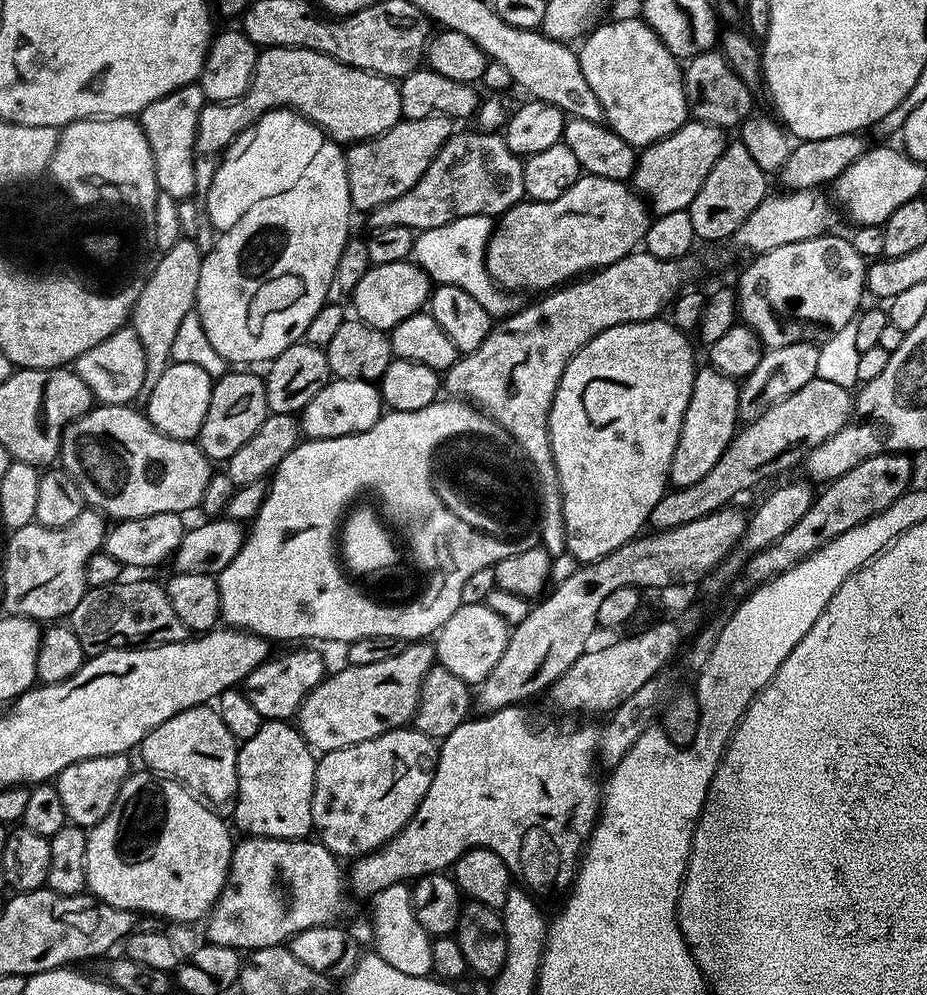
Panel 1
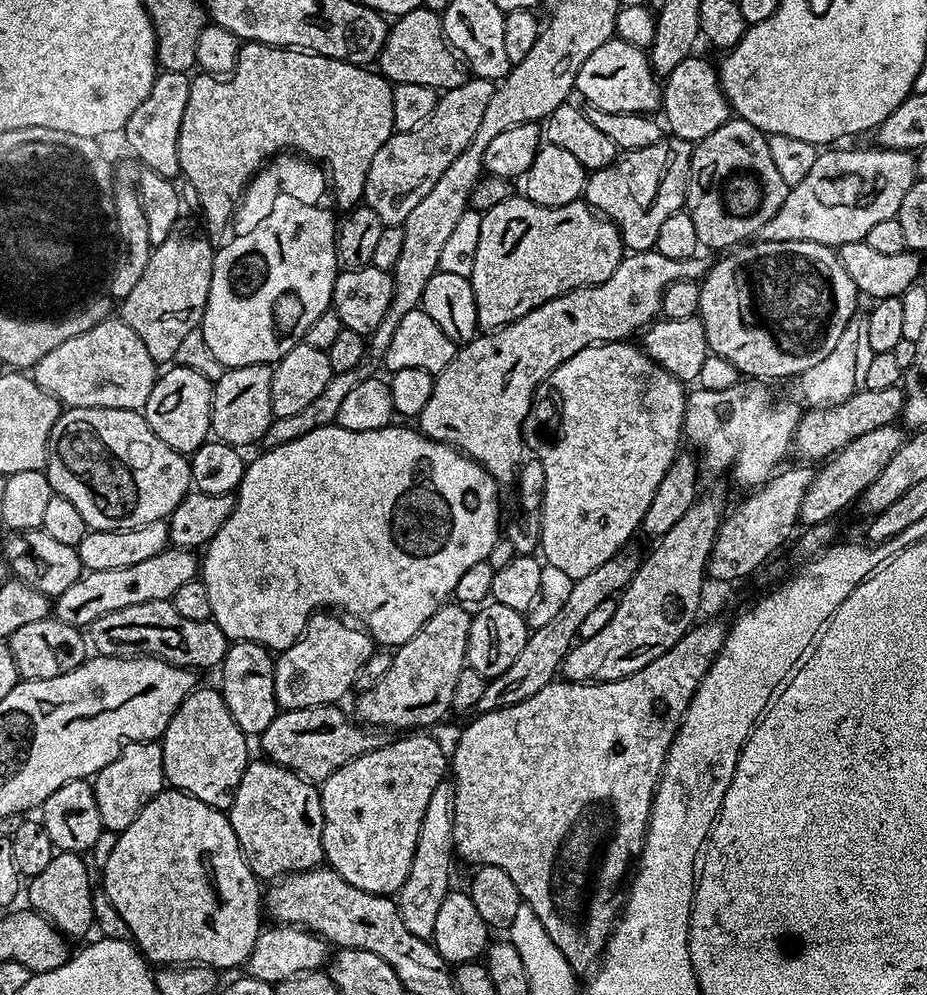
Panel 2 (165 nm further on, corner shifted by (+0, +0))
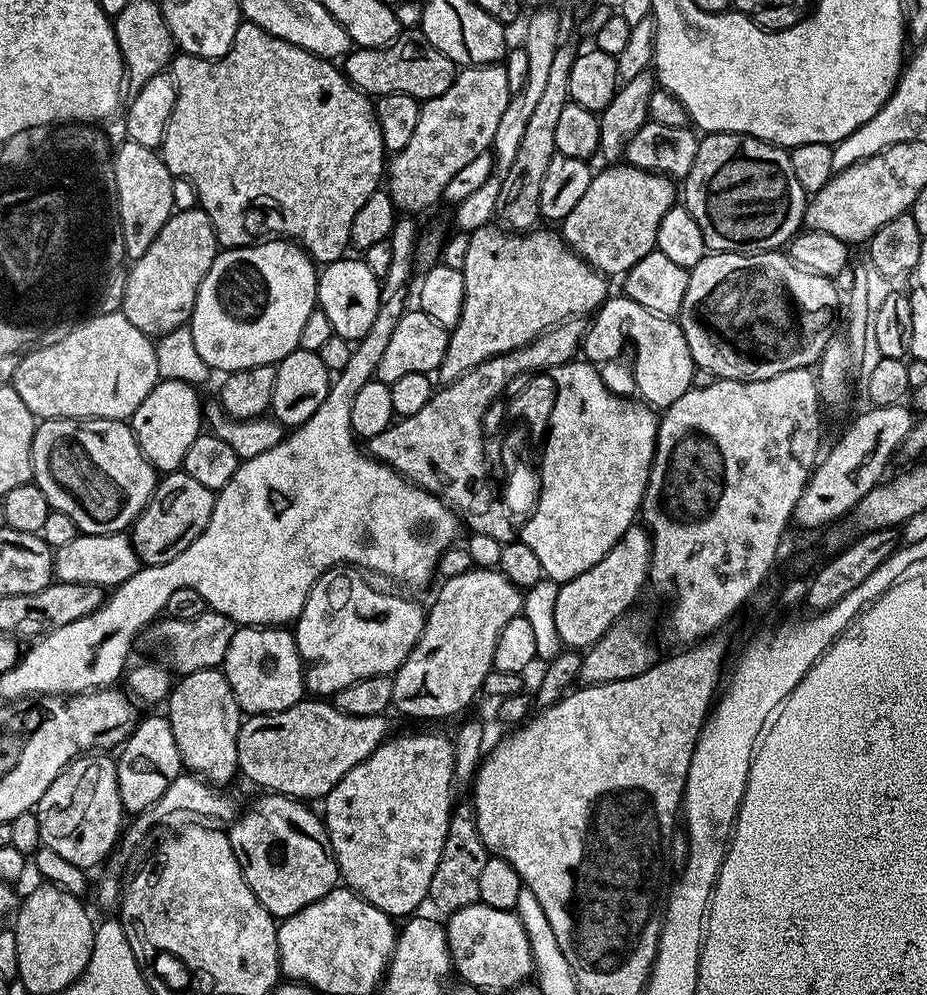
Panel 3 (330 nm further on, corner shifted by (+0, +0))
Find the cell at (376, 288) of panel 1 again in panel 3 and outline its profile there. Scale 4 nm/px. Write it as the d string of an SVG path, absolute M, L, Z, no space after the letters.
M362 258L336 260L319 269L316 277L316 302L326 318L330 318L330 326L335 335L355 342L370 334L370 326L374 326L374 318L378 318L380 309L381 283L381 277L373 274Z

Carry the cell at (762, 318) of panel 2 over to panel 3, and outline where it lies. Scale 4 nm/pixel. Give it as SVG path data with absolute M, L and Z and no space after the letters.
M709 251L700 259L698 266L691 268L688 274L686 286L686 298L682 298L682 310L678 317L678 323L682 334L686 334L686 346L690 346L690 354L697 369L712 372L716 378L722 380L765 380L774 378L786 370L798 370L799 368L812 368L819 365L820 355L826 350L826 346L833 340L832 323L836 320L836 307L841 307L842 292L836 289L837 281L830 276L814 274L805 268L799 268L787 251L775 252L714 252Z

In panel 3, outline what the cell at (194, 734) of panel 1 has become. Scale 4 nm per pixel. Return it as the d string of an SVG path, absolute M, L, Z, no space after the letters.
M207 668L181 675L168 694L166 707L170 730L174 730L174 742L178 742L180 763L189 773L216 786L224 786L232 775L237 775L239 766L237 743L242 713L234 698L234 690L230 690L230 682L220 668Z

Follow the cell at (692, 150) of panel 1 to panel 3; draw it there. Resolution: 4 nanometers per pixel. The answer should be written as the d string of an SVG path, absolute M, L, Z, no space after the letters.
M627 162L617 163L615 166L604 166L592 177L586 194L578 201L578 206L566 214L566 218L559 225L559 235L564 237L565 244L573 248L591 268L603 272L605 277L623 277L634 266L634 262L642 262L646 254L650 254L656 247L658 238L658 222L666 218L666 210L670 210L677 203L678 188L674 185L673 177L662 176L658 172L647 172L641 168L634 168Z

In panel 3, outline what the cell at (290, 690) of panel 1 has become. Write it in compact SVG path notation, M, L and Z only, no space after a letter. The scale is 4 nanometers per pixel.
M332 568L310 590L300 617L294 621L296 645L304 661L304 687L320 698L331 697L338 690L371 676L392 676L406 662L410 650L424 629L425 605L404 596L391 596L367 584L356 570Z

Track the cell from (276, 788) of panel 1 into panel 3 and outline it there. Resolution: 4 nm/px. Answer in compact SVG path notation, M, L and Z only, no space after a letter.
M260 794L227 829L234 858L238 858L250 890L274 918L298 914L298 910L318 902L318 898L337 887L340 880L328 830L323 819L307 807L307 803L289 796Z

